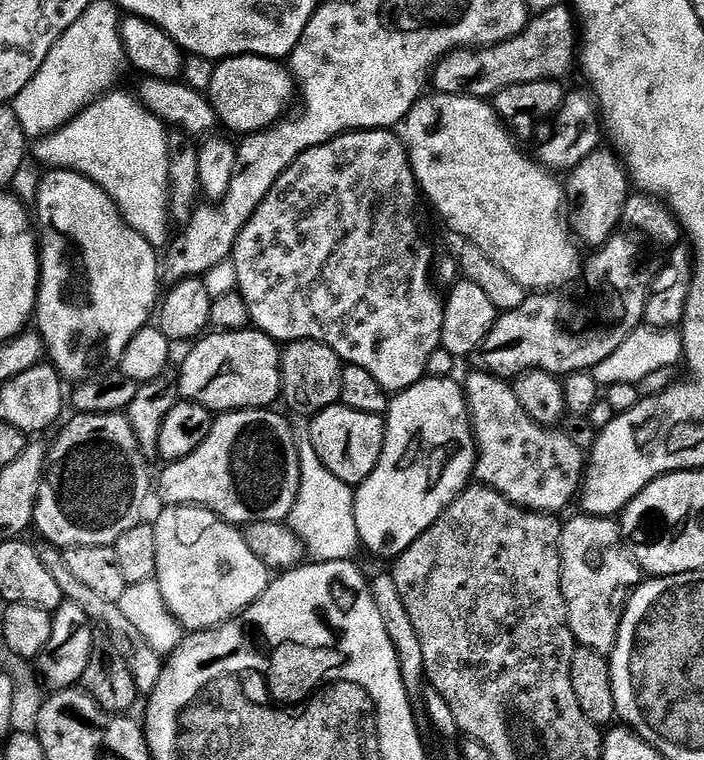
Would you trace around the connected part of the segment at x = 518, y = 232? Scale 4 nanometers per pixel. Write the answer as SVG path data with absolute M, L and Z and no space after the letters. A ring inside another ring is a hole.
M421 95L416 105L410 110L408 117L404 119L402 139L405 148L408 149L408 159L412 161L412 173L416 175L416 182L423 199L427 203L429 200L436 207L437 214L448 223L447 231L462 234L462 238L474 242L474 246L478 246L478 250L482 250L482 254L486 254L490 258L490 262L502 266L502 270L506 270L506 274L510 274L510 278L514 278L514 282L518 282L526 290L556 290L552 288L558 287L559 284L570 283L576 276L576 250L572 246L573 241L570 239L569 233L566 231L566 224L560 221L560 203L563 205L566 200L561 181L559 184L556 181L559 179L551 171L542 167L535 159L532 159L533 161L527 160L516 149L515 142L517 143L517 141L506 131L505 125L496 115L495 107L487 99L478 96L428 95Z

